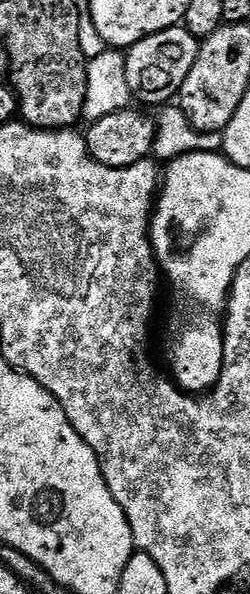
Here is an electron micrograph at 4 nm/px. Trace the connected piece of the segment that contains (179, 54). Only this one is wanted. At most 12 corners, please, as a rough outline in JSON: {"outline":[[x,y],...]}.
{"outline":[[183,23],[125,56],[127,85],[145,106],[179,94],[200,50]]}

